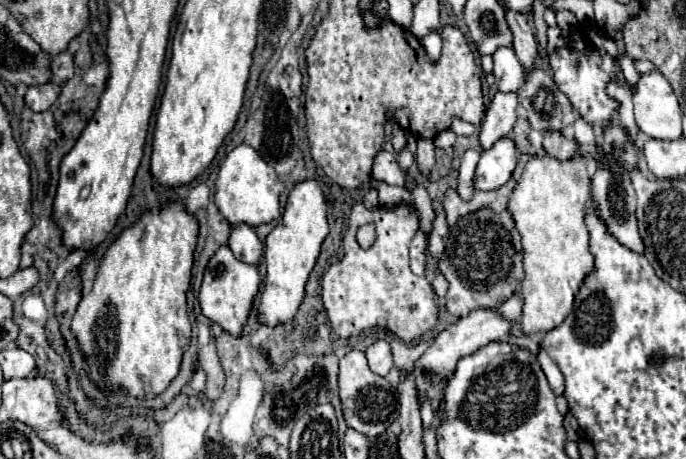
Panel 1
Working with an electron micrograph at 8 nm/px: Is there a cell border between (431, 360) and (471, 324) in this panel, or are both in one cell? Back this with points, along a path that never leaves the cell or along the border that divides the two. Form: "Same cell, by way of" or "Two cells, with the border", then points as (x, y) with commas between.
Same cell, by way of (434, 360)

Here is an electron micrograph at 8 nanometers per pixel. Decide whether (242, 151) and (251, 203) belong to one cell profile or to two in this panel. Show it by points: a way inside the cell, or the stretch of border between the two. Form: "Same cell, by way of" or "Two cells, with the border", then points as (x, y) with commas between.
Same cell, by way of (246, 189)

